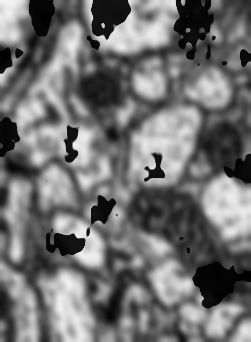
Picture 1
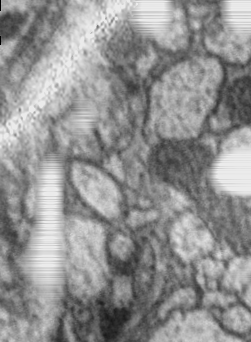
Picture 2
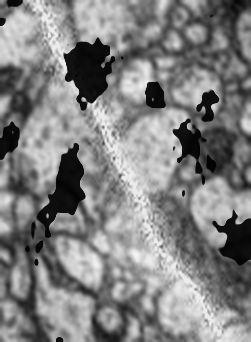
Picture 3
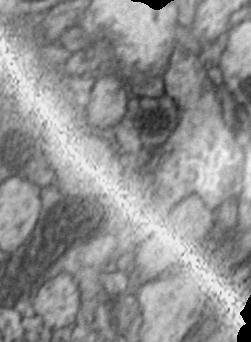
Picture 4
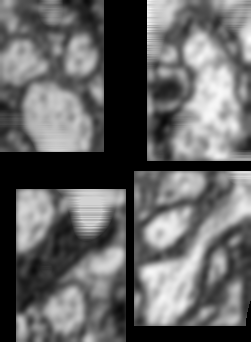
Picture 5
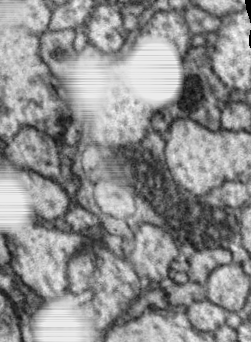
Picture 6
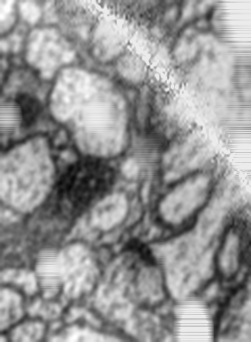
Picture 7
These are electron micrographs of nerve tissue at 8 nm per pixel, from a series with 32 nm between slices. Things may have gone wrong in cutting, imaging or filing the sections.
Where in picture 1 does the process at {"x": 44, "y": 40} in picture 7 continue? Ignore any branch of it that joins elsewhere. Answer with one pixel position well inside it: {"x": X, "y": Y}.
{"x": 210, "y": 87}

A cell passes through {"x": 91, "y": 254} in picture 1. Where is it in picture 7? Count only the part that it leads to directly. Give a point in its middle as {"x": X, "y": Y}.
{"x": 188, "y": 196}

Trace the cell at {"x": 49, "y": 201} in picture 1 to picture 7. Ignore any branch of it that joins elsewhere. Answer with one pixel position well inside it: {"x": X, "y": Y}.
{"x": 189, "y": 152}

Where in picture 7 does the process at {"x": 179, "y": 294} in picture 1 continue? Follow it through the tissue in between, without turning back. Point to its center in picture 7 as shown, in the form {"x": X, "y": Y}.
{"x": 73, "y": 266}

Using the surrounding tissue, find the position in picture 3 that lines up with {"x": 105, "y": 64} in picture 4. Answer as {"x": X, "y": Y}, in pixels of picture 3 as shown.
{"x": 142, "y": 40}

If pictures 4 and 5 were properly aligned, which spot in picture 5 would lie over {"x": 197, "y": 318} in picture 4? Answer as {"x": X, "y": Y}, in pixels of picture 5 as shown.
{"x": 195, "y": 301}

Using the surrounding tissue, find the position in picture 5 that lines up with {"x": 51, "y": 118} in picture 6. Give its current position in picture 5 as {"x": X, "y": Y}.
{"x": 177, "y": 154}

